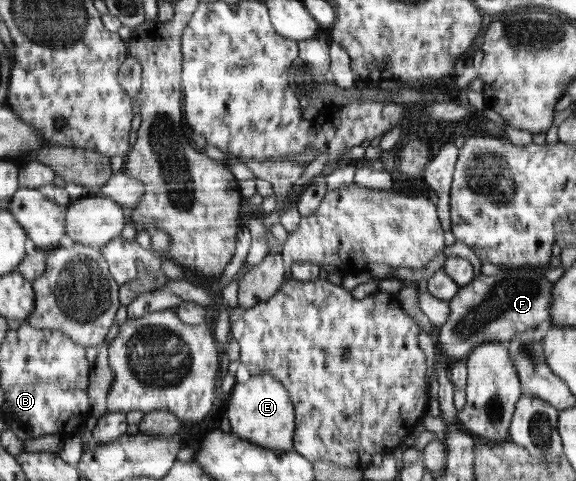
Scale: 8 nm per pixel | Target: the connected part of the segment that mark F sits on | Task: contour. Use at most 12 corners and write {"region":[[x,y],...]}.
{"region":[[546,267],[473,276],[436,327],[466,359],[551,319]]}

